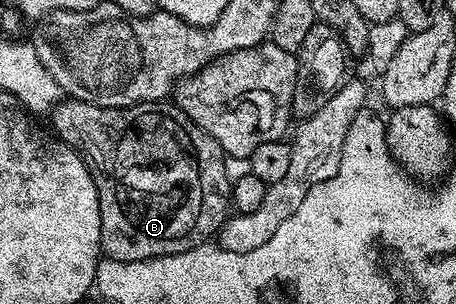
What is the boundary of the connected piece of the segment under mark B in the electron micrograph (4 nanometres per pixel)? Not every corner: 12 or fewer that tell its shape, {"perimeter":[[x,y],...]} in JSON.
{"perimeter":[[67,97],[106,258],[180,255],[227,222],[221,145],[167,101]]}

